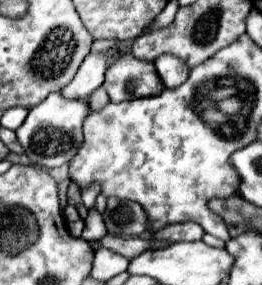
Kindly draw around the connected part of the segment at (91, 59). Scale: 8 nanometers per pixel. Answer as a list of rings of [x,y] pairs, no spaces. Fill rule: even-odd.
[[[103,52],[87,54],[83,64],[79,66],[75,78],[61,90],[61,94],[69,96],[69,98],[85,100],[93,90],[97,90],[103,84],[107,66],[109,64],[107,64],[107,58]]]

